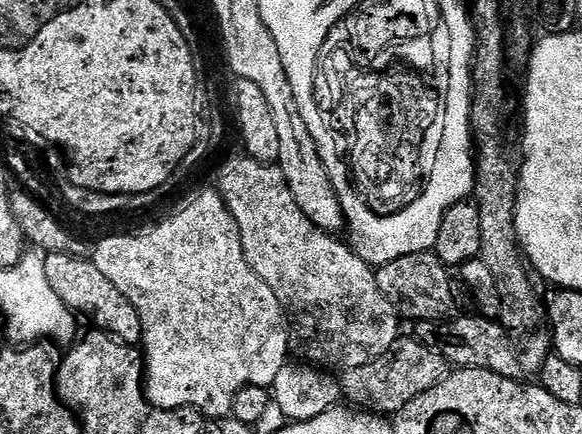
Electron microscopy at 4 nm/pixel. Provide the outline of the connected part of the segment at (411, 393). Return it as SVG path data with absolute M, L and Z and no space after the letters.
M401 337L391 345L391 349L387 349L387 353L383 353L375 361L344 372L339 382L346 404L363 411L393 417L411 401L415 401L415 397L439 385L439 381L443 381L450 370L451 364L436 347L429 347L416 337Z

